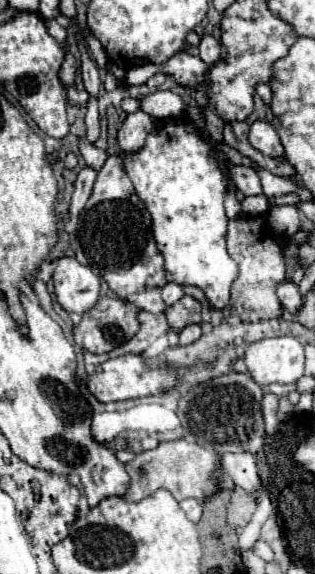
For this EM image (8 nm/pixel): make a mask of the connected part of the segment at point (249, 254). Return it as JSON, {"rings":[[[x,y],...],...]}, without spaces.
{"rings":[[[243,216],[229,222],[227,252],[239,266],[239,276],[231,286],[229,306],[243,306],[243,320],[265,320],[281,316],[281,302],[277,300],[275,286],[285,280],[285,258],[279,246],[279,236],[267,226],[267,216]]]}

